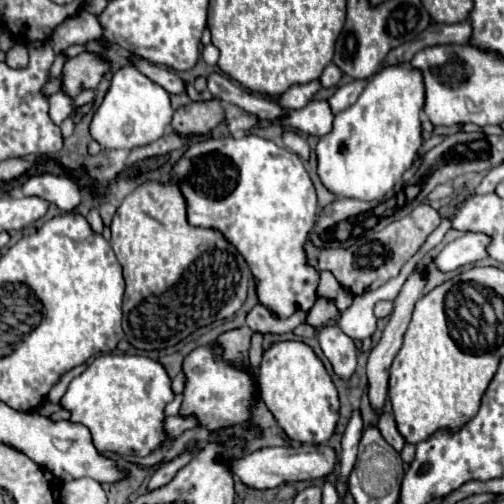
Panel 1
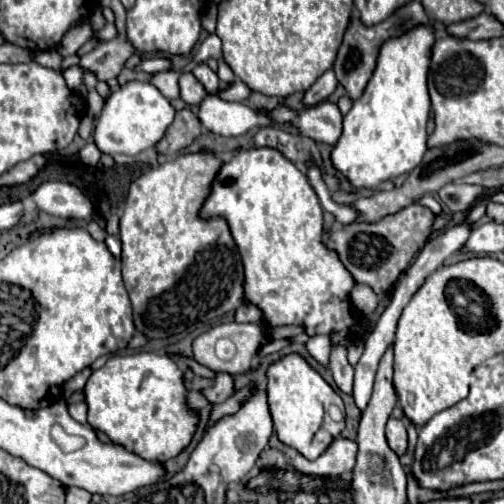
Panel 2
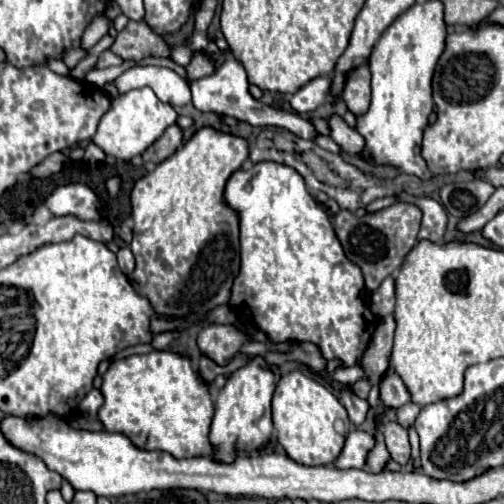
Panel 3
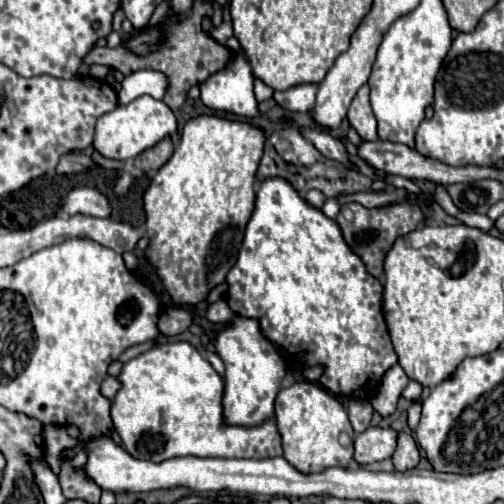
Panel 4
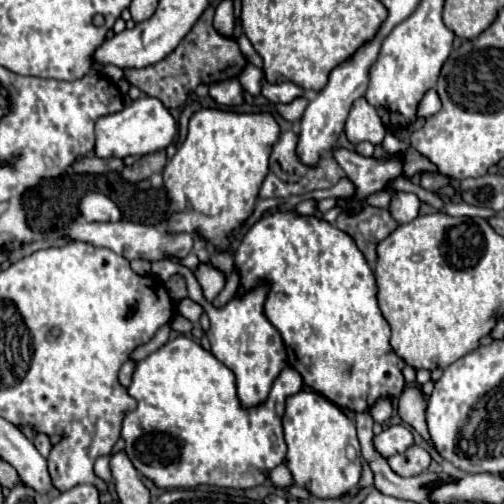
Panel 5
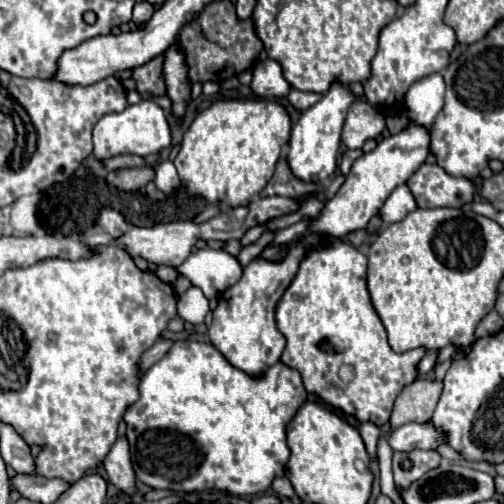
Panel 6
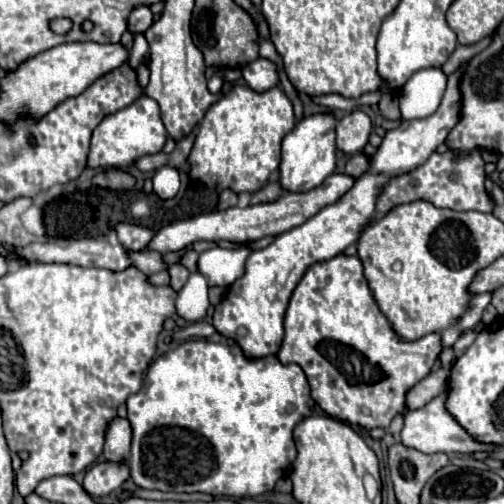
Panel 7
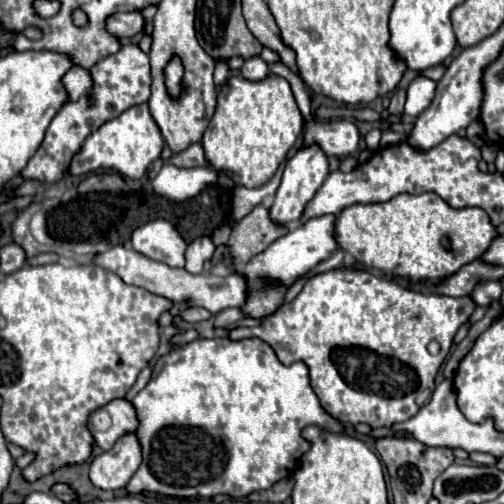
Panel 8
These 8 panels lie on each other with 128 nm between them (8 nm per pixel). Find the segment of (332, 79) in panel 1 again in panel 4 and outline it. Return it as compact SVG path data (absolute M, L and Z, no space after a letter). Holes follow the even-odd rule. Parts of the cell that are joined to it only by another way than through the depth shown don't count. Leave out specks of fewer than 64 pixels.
M300 84L284 92L274 92L274 100L290 112L308 112L314 106L316 98L316 84Z

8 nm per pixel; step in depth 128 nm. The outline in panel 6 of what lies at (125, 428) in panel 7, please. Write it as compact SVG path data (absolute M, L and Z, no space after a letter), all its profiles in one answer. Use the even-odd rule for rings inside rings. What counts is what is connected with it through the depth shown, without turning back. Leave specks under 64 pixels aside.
M122 436L118 438L110 452L104 458L104 468L108 472L108 480L122 492L126 492L126 496L132 496L136 490L134 484L134 470L132 470L132 462L130 462L130 450L128 450L128 440Z

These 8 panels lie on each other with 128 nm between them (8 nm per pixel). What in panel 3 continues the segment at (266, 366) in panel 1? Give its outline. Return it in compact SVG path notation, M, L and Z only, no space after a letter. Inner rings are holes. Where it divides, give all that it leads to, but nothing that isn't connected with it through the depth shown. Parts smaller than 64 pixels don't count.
M290 372L280 378L272 398L272 420L280 446L298 464L304 466L332 464L344 448L344 436L336 434L334 430L336 420L348 424L348 414L344 406L332 392L328 392L322 384L304 376L302 372Z

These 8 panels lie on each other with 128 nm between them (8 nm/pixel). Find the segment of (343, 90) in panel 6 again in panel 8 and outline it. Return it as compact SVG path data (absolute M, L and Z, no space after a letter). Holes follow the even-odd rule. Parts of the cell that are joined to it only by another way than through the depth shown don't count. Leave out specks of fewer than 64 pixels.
M312 146L312 148L296 150L284 168L282 182L280 182L278 192L276 192L276 200L270 208L270 220L274 224L282 224L282 226L286 226L292 220L300 220L308 202L314 198L314 194L324 184L326 176L328 176L328 158L324 156L324 152L320 152L320 148Z

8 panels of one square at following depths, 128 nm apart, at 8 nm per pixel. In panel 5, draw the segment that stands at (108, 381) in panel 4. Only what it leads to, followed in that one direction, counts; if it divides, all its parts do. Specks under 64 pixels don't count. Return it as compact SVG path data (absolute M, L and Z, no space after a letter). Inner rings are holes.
M126 361L119 370L118 379L123 386L130 386L132 382L132 374L135 369L135 362Z

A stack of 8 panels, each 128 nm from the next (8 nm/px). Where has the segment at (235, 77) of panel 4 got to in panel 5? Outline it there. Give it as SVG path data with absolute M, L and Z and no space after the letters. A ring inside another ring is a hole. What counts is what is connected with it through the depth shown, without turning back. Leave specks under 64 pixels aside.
M236 78L232 80L224 80L220 84L212 84L210 86L210 96L224 106L236 106L242 102L242 86Z

